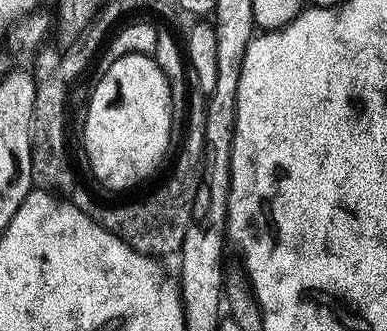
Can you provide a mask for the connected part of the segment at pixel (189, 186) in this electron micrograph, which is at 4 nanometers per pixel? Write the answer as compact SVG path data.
M200 100L191 106L191 119L187 122L188 142L183 146L183 155L179 158L179 163L175 166L175 171L171 174L171 179L164 186L159 186L148 198L143 198L140 202L127 202L124 206L102 206L99 202L94 202L79 184L71 187L69 200L85 216L89 216L101 228L105 228L108 233L117 236L120 242L129 244L137 252L145 256L160 256L159 254L171 254L182 251L185 232L193 224L191 218L195 214L195 197L199 190L195 185L202 183L205 178L205 143L203 133L205 132L205 116L207 115L207 103Z

